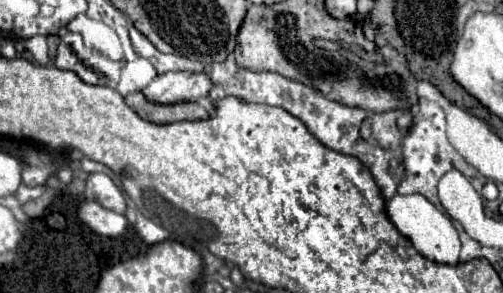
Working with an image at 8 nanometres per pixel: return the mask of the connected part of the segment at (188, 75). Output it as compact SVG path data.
M168 72L156 76L144 90L150 102L172 106L174 102L196 102L210 92L212 82L206 74L196 72Z

